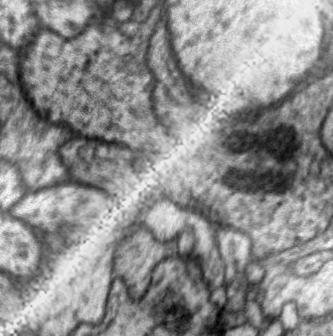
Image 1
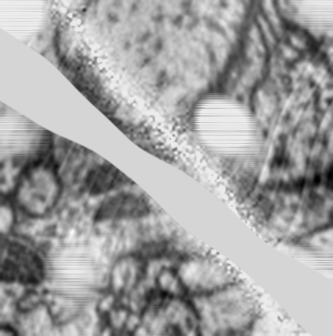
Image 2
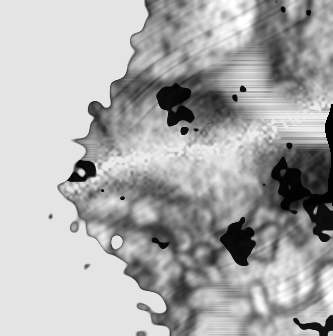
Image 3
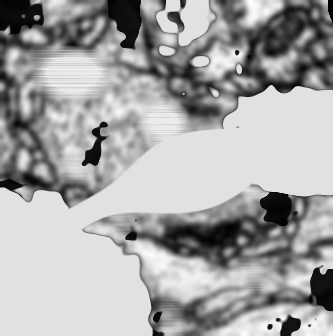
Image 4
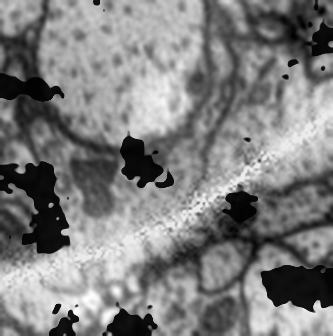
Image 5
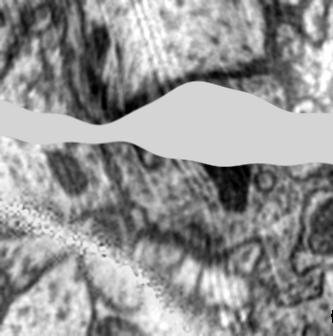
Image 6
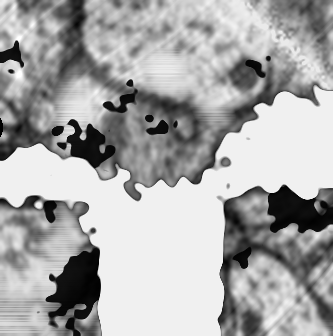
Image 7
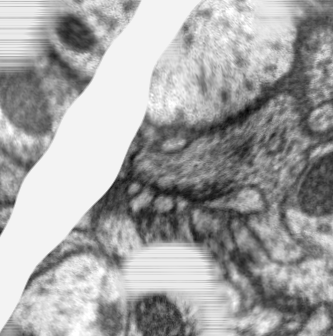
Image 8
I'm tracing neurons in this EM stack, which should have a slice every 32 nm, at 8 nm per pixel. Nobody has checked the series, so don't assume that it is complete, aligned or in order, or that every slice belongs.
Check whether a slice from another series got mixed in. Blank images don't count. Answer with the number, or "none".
4

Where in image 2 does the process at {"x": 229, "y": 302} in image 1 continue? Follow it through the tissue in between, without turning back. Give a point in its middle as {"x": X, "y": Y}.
{"x": 117, "y": 317}

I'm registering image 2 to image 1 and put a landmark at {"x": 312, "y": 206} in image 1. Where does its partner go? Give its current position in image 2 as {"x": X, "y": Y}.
{"x": 67, "y": 244}

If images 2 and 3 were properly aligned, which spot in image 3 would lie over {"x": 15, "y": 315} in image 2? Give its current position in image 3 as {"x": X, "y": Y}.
{"x": 311, "y": 248}

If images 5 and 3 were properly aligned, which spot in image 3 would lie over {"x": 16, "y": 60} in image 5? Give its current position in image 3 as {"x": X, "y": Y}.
{"x": 274, "y": 5}

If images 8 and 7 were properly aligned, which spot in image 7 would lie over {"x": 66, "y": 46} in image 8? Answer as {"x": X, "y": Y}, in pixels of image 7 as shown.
{"x": 249, "y": 92}

